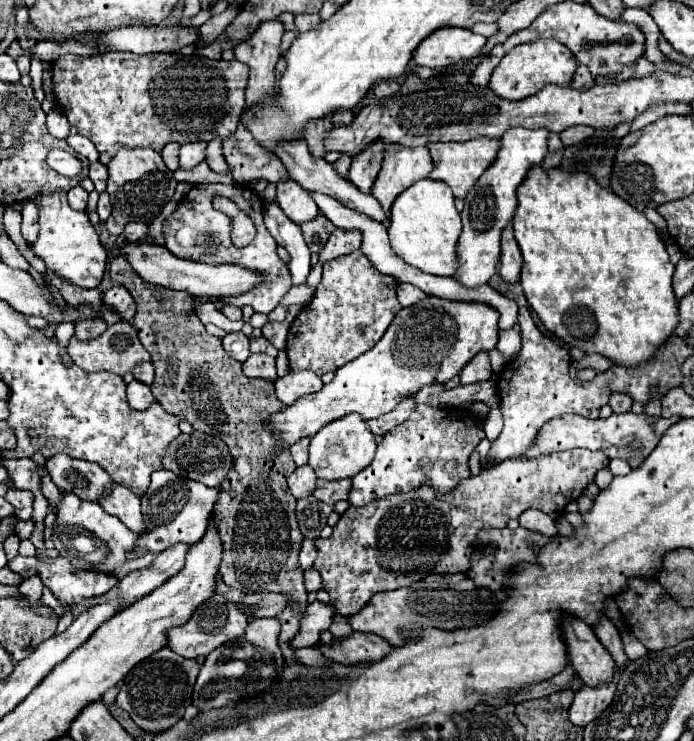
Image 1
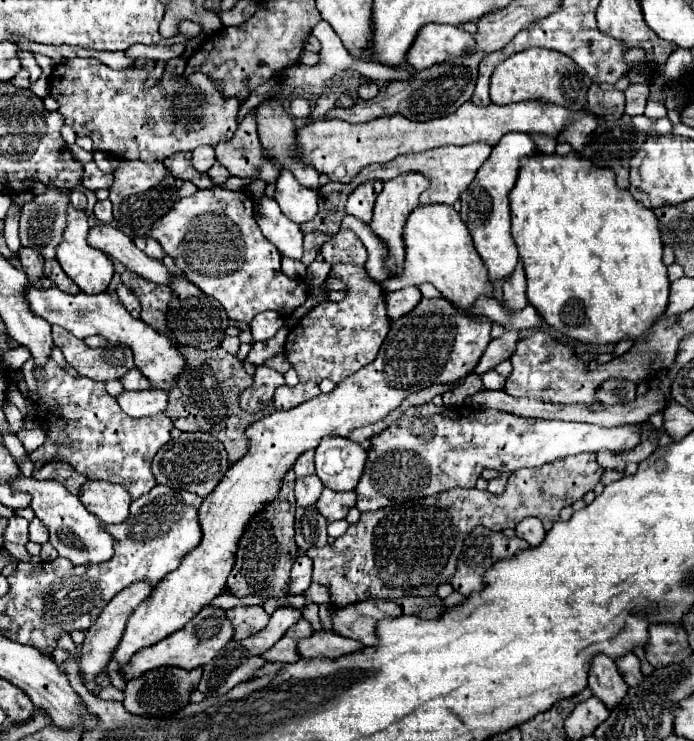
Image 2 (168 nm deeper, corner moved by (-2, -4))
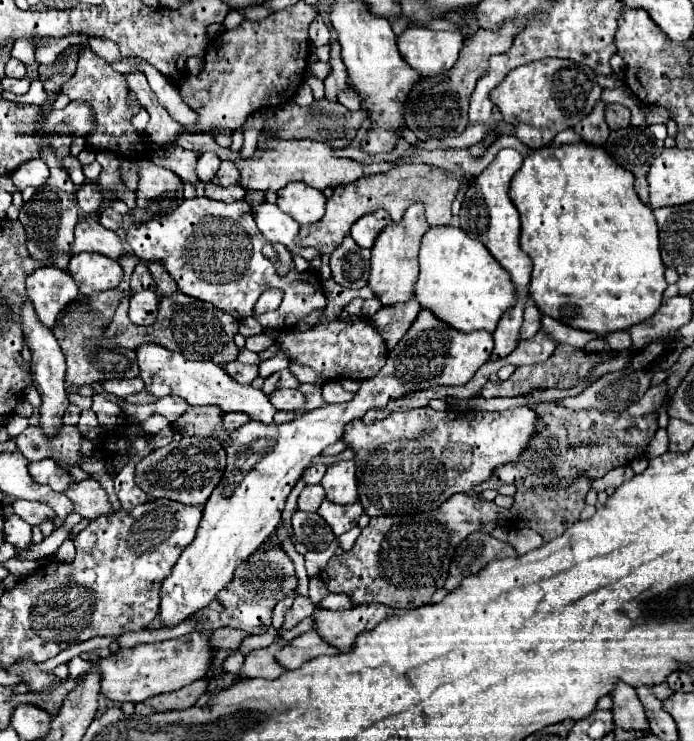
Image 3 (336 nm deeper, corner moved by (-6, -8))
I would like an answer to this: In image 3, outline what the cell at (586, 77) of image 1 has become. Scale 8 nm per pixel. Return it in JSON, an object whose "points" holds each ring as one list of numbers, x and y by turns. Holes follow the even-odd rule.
{"points":[[608,104,606,120,608,120,610,130,626,128,626,126,630,126,630,110,626,106,622,106,622,104]]}

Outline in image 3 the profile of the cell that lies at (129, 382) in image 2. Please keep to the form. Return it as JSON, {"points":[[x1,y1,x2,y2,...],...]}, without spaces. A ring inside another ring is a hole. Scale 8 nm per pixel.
{"points":[[130,378,130,380,104,380,104,382,100,382,100,386,106,392,110,392,110,394,114,394,118,398,126,398,130,394,140,392,144,388,144,382,140,378]]}

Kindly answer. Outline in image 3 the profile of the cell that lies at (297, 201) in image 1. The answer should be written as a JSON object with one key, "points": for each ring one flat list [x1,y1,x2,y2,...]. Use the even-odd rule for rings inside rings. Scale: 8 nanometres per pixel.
{"points":[[290,182,278,190,276,204,282,212,290,214,298,224,304,226,318,222,324,216,326,196,320,190,306,186,304,182]]}

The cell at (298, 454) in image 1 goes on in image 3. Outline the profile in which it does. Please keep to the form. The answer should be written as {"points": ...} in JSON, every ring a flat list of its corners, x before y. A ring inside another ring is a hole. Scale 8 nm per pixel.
{"points":[[314,462,310,468,306,468,306,470,304,470,302,480,304,480,306,484,320,484,320,482,322,482,324,472,326,472,326,466,324,466,322,462]]}

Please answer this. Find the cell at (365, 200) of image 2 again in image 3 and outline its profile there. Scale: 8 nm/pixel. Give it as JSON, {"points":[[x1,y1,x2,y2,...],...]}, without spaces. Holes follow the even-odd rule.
{"points":[[376,212,376,214,372,214,372,216,360,218,360,220,352,226,352,232,350,232,350,234,352,234,354,242,356,242,360,248,372,248,372,244,376,242,380,230,382,230,384,226,388,226,388,224,392,224,390,216,388,216,386,212]]}

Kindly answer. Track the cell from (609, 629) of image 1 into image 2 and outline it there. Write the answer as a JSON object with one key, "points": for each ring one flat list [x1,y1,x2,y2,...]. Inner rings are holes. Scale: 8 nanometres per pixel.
{"points":[[628,652,628,654,620,656,620,658,616,658,614,662,616,662,618,672,622,674,622,678,624,678,624,682,626,682,628,686,632,686,632,684,638,684,638,682,640,682,642,672,640,672,640,660,638,660,638,656,636,656,636,654]]}

